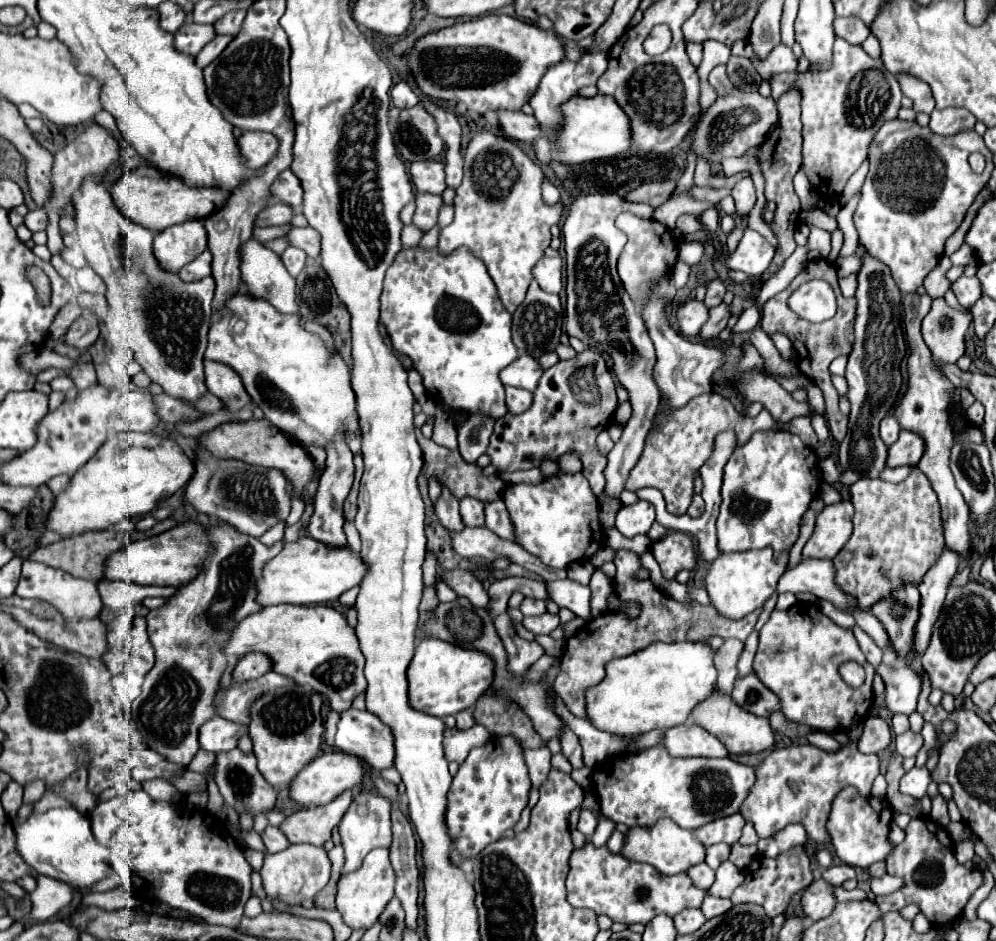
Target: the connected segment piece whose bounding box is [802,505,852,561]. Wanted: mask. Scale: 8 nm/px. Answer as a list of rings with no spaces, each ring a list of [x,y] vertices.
[[[832,505],[824,507],[816,517],[816,527],[812,537],[802,549],[802,561],[808,559],[834,559],[836,553],[844,547],[852,531],[842,531],[844,519],[842,515],[832,515]]]

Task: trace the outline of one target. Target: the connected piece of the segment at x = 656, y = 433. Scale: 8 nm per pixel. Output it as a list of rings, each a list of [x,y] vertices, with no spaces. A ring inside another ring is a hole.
[[[706,393],[690,399],[684,407],[670,411],[668,417],[656,417],[654,427],[646,435],[644,451],[638,463],[632,467],[624,487],[628,491],[638,491],[640,487],[656,487],[662,491],[666,499],[666,511],[672,515],[684,515],[694,497],[694,479],[700,475],[700,467],[712,453],[714,437],[724,429],[736,429],[740,445],[742,441],[748,441],[756,429],[784,429],[788,433],[798,435],[810,449],[814,449],[818,443],[808,417],[796,417],[780,425],[772,419],[772,415],[766,409],[763,409],[756,417],[744,419],[738,413],[734,413],[732,405],[728,405],[724,397]]]

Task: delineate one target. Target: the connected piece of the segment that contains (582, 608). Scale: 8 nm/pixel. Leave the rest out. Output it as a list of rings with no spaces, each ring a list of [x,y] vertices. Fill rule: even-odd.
[[[572,579],[552,581],[548,583],[550,599],[556,601],[560,607],[570,609],[582,619],[590,619],[590,587],[584,587]]]

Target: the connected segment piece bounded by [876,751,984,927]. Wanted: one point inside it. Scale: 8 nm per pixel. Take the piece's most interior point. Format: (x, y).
(936, 882)

